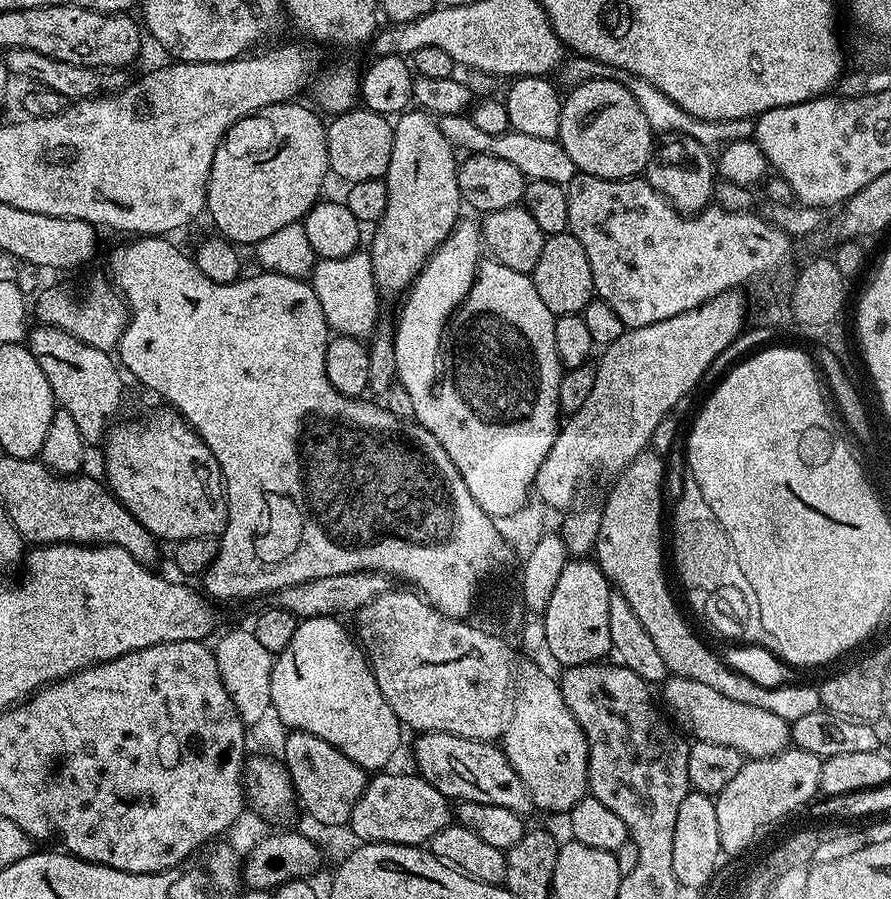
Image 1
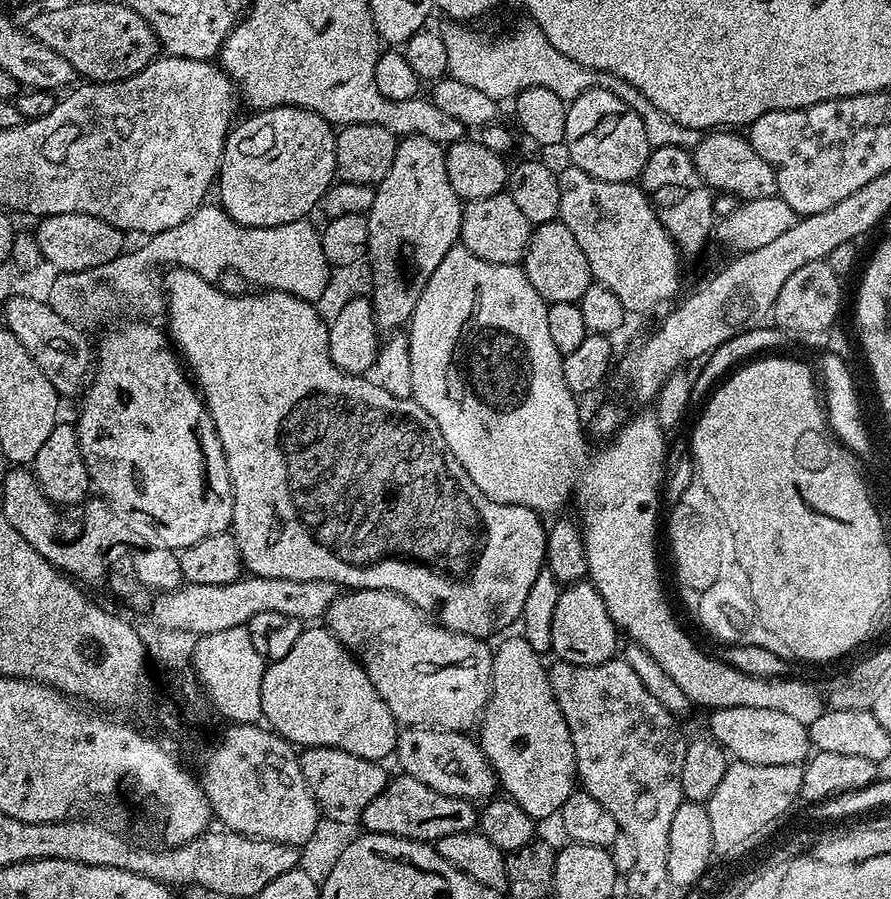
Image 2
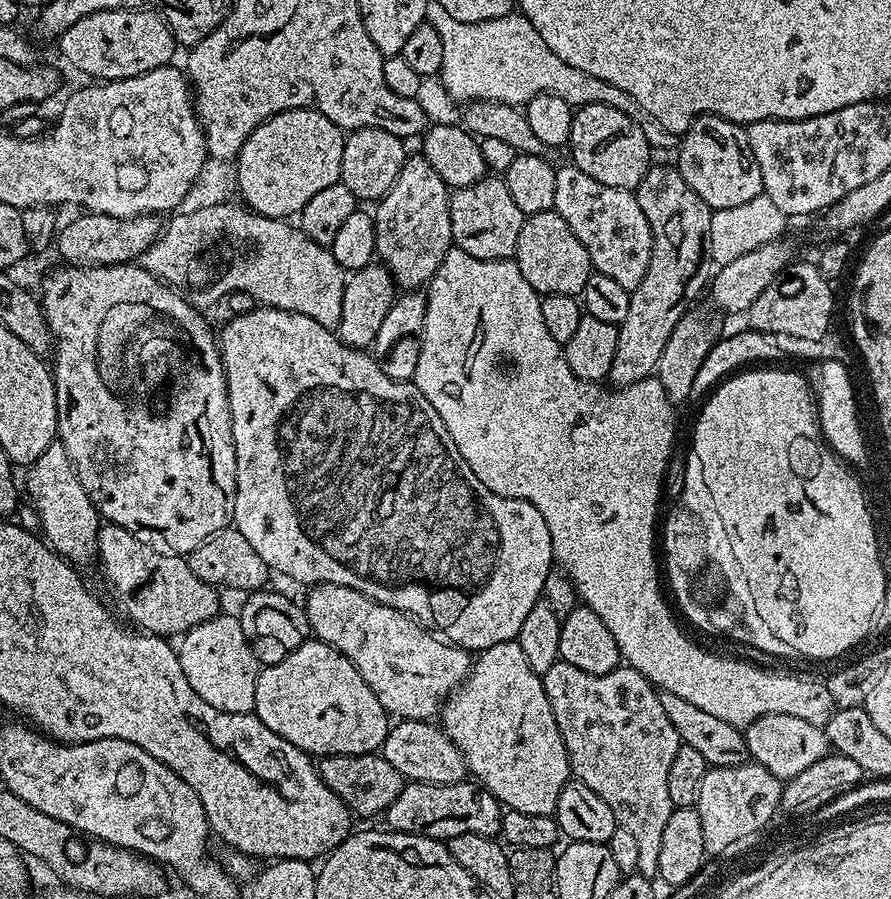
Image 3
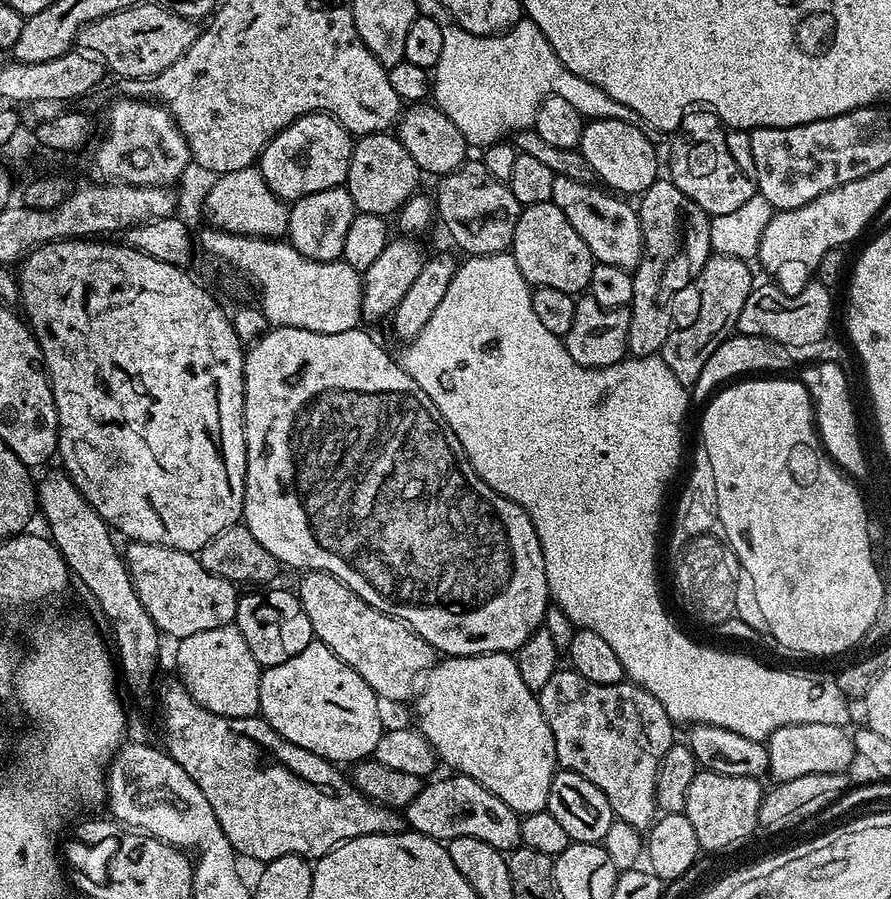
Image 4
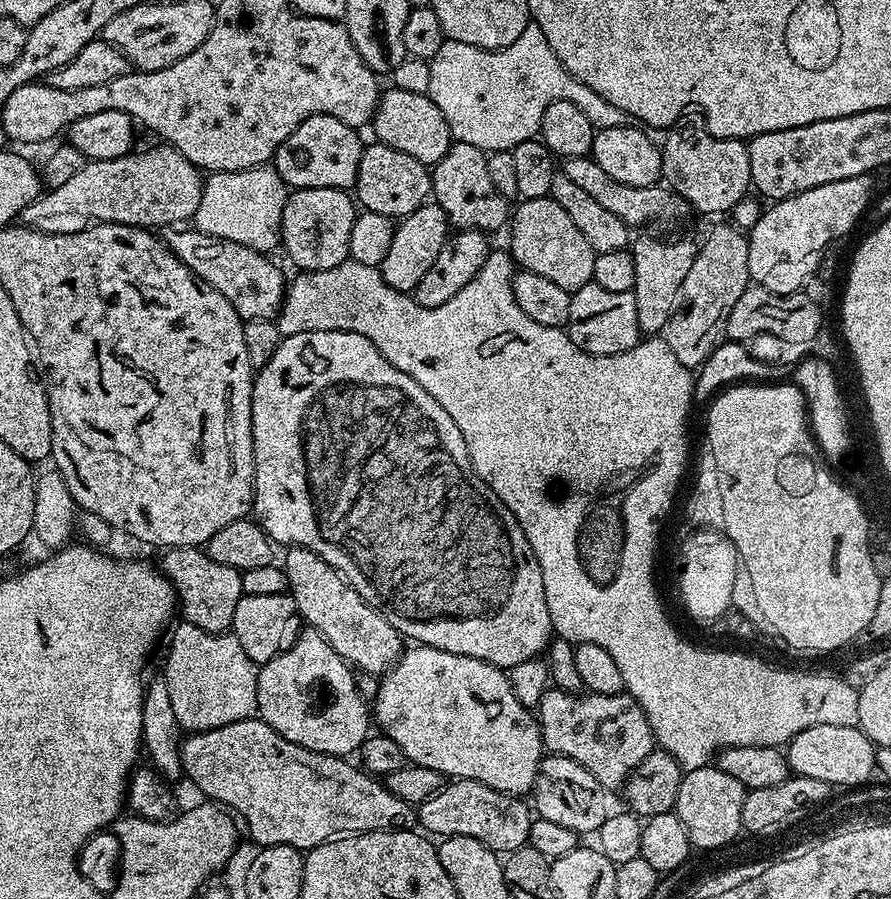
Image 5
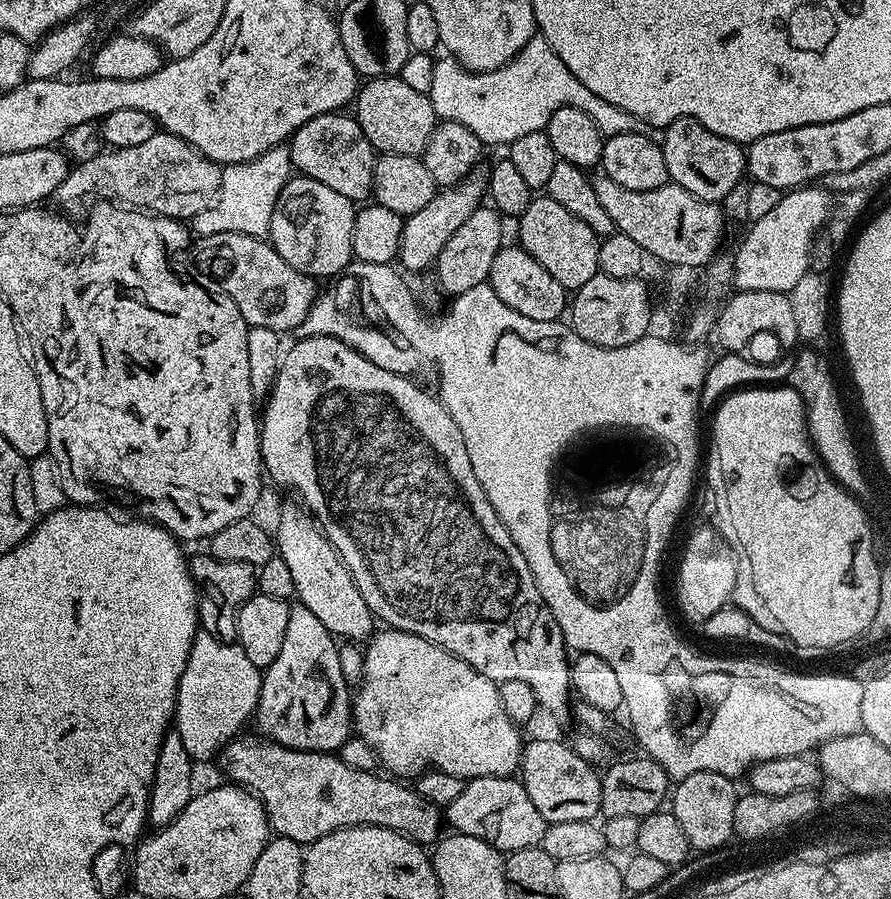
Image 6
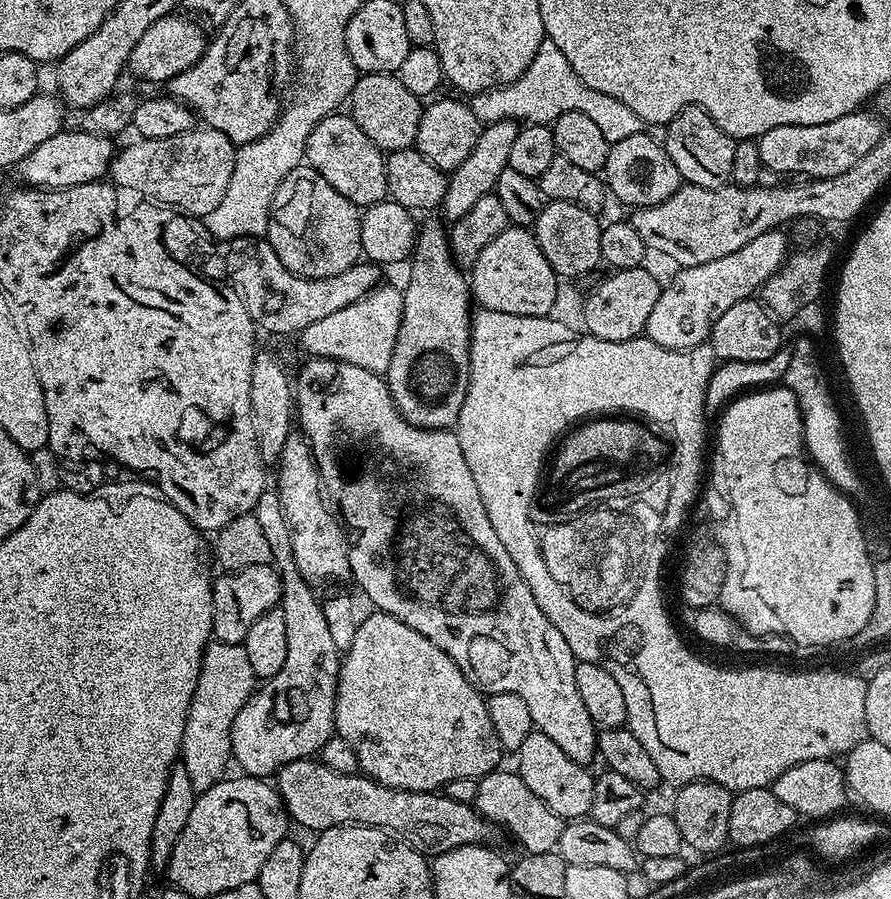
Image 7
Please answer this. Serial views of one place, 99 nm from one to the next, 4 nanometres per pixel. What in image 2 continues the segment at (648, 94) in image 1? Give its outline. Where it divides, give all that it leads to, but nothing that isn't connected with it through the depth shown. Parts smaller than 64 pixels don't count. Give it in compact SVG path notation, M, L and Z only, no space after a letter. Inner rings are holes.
M448 22L445 28L439 29L442 42L446 42L446 62L448 63L448 76L458 82L466 82L466 86L474 86L474 90L482 90L482 94L490 94L497 102L504 102L504 99L516 97L521 90L530 86L546 86L546 90L554 90L558 98L566 102L571 102L586 94L586 90L591 88L601 88L610 90L626 106L630 106L642 118L646 126L646 138L652 148L662 146L678 146L694 150L700 144L702 135L701 129L682 126L674 122L642 90L630 86L626 78L618 78L614 74L596 72L592 68L582 66L566 54L558 54L550 42L546 42L546 34L538 30L538 26L531 22L523 22L516 28L513 36L508 36L505 40L483 40L476 36L472 26L465 26L460 22Z

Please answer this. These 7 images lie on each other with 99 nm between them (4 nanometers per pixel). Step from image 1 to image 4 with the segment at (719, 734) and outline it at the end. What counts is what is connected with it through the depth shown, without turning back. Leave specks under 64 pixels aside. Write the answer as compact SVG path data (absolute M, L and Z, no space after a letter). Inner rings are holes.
M791 724L774 730L766 741L768 749L768 770L773 781L802 778L802 774L847 773L852 760L857 759L852 737L838 724Z

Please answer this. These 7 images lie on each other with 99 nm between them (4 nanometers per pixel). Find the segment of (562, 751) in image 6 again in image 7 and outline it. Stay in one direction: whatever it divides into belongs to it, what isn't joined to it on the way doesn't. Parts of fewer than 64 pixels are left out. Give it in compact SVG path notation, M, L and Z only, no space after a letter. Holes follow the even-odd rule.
M533 731L522 742L522 746L514 753L515 767L520 773L522 782L554 810L565 822L571 822L588 816L590 802L594 802L594 776L588 773L589 769L583 764L574 762L560 749L546 734Z

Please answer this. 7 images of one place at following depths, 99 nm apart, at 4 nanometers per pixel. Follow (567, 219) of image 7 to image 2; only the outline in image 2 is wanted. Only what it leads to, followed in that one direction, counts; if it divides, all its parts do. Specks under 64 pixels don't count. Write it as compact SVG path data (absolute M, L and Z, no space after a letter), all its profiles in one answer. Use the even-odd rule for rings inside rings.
M558 218L533 227L532 237L524 251L522 267L526 278L530 278L530 286L534 286L534 290L538 290L540 297L548 304L577 303L594 282L590 262L586 262L582 246L578 246L574 234L570 234L568 227Z

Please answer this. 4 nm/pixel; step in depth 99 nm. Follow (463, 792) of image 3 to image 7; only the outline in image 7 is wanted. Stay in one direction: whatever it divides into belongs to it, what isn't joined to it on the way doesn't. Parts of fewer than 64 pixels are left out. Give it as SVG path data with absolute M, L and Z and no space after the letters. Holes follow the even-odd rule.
M497 770L479 777L474 807L493 825L500 827L501 824L524 847L525 853L546 854L556 851L556 843L558 838L562 838L566 822L554 814L554 810L550 810L550 806L546 806L546 802L542 802L542 798L538 798L530 786L526 786L526 782L522 782L519 771L511 771Z

